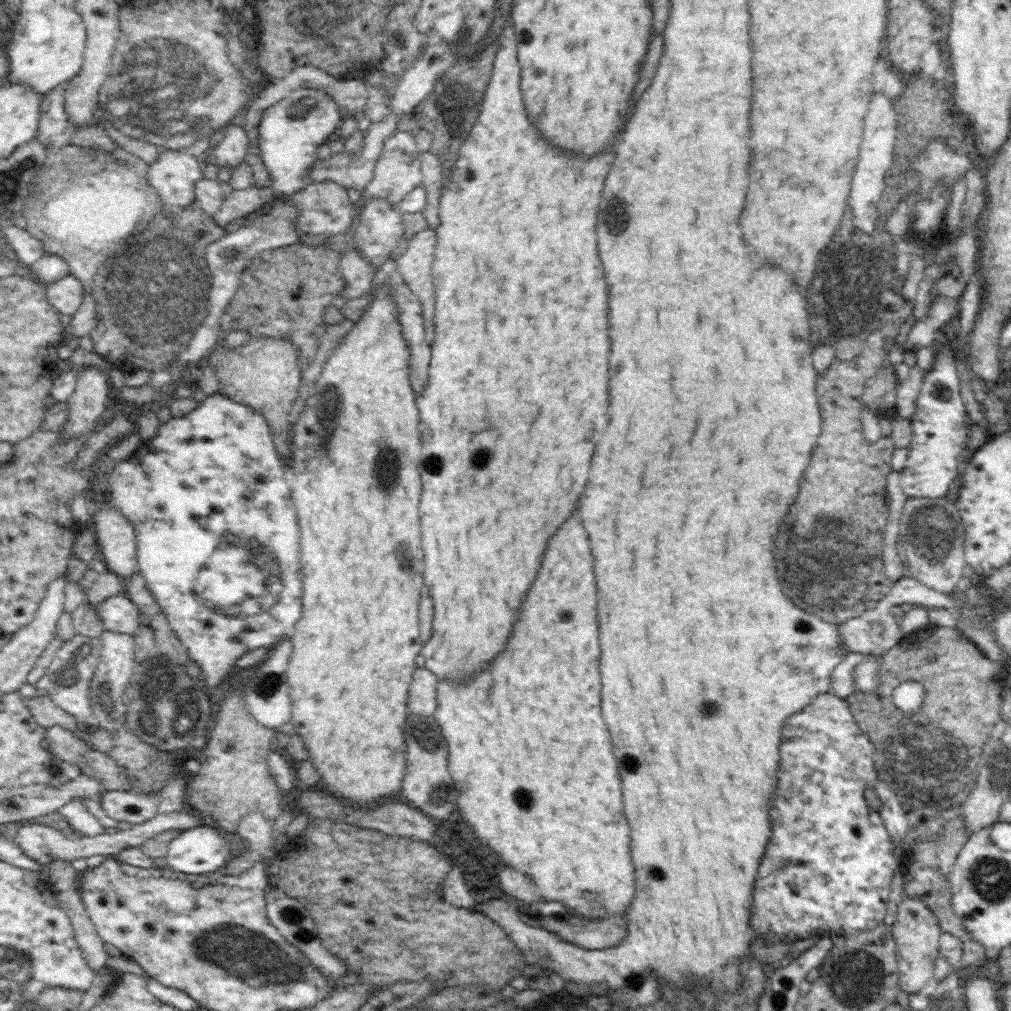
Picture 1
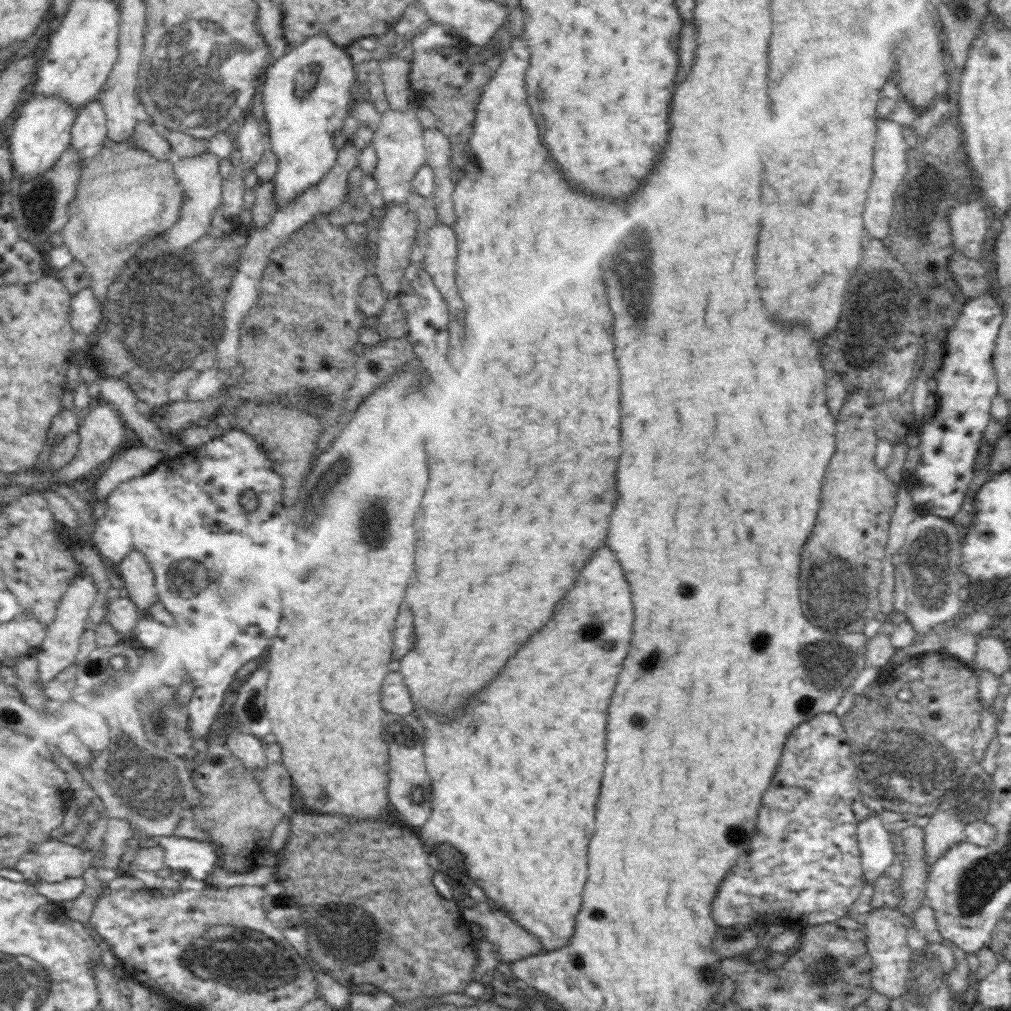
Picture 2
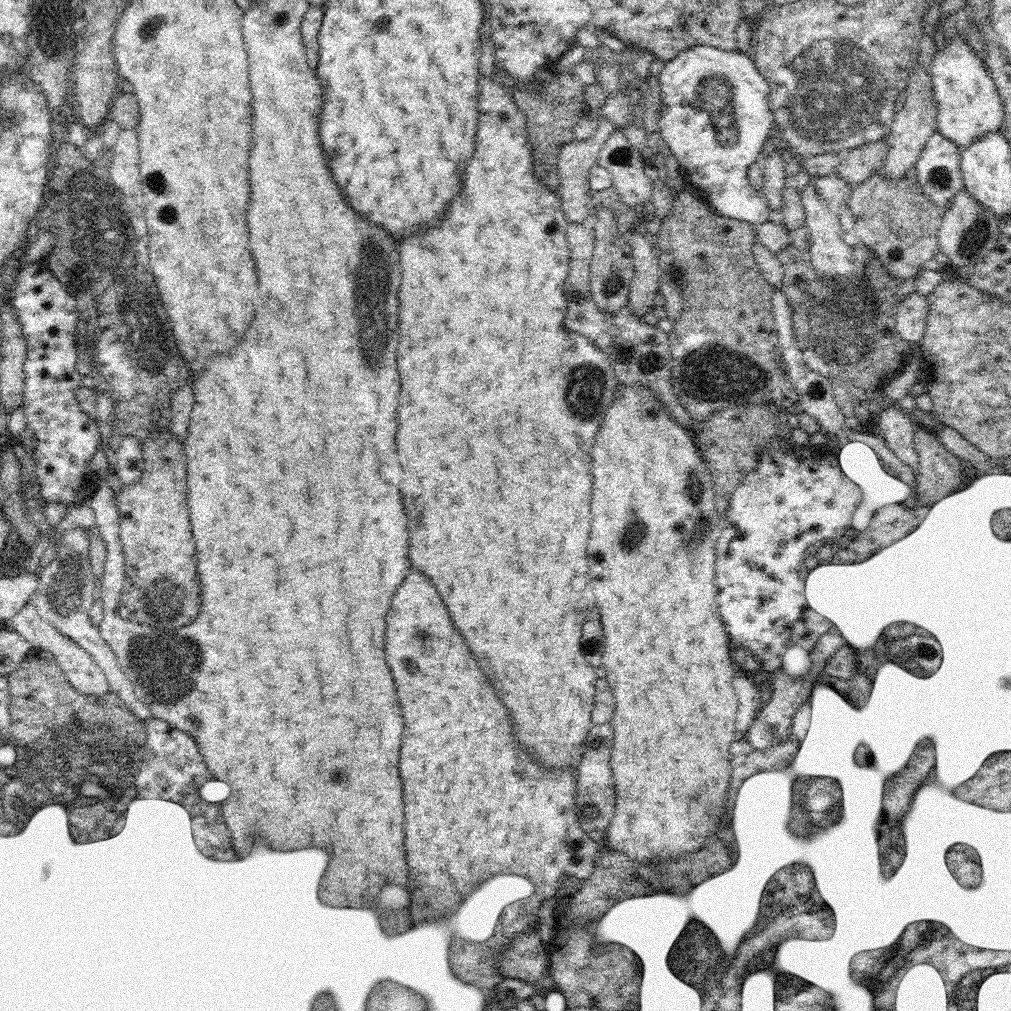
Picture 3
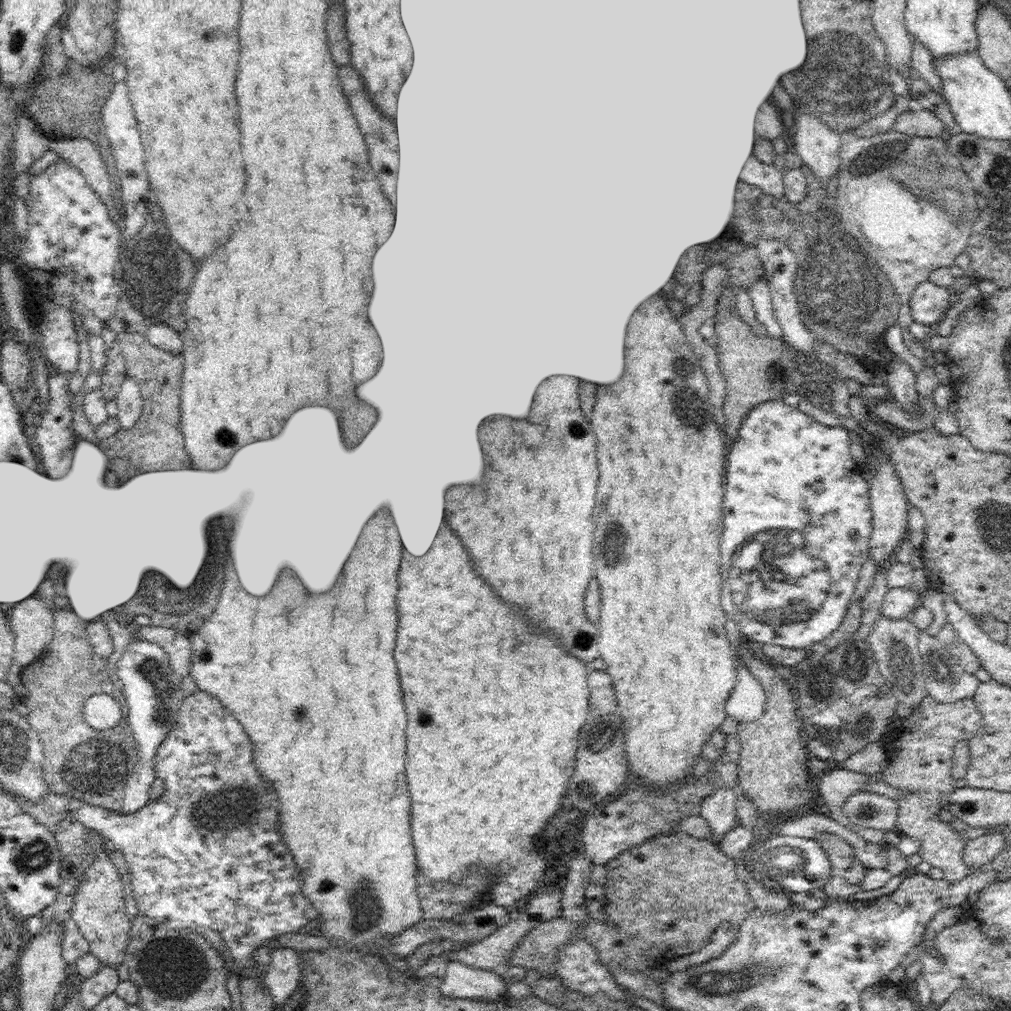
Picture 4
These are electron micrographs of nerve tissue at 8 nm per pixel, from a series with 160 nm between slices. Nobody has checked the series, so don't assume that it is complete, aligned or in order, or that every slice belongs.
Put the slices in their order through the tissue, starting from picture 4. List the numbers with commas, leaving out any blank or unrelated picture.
4, 1, 2, 3

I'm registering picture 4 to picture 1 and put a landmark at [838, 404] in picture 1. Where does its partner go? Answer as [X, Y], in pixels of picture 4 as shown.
[159, 406]

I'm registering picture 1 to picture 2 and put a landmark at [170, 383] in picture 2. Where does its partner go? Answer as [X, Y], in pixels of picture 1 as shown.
[161, 362]

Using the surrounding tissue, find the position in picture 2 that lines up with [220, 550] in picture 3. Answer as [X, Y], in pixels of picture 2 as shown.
[791, 555]

